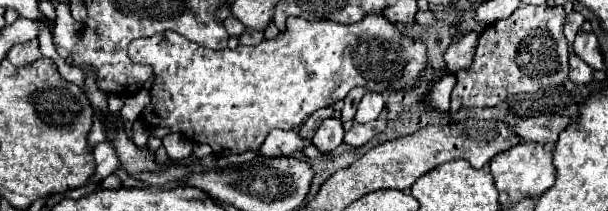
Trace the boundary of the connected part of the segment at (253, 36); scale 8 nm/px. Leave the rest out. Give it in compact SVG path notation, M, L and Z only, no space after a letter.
M246 28L244 34L238 38L238 42L240 44L258 44L262 38L264 38L262 30L250 30L250 28Z

